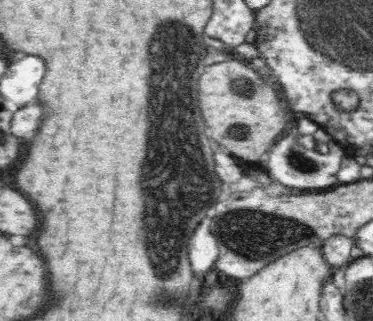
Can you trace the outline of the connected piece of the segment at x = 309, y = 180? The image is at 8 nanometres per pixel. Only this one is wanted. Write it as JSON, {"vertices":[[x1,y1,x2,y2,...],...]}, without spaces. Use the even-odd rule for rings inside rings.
{"vertices":[[304,116,297,119,298,127,290,134,281,140,277,140,276,144,269,148,266,159,263,164,268,168,268,175,290,188,298,189,325,189,331,190,341,184,337,177,337,172,340,170,344,154,346,152,335,142,330,143,331,151,328,154,321,154,317,148,309,150,297,144,296,140,299,135,310,135,319,129,319,125,313,120]]}

